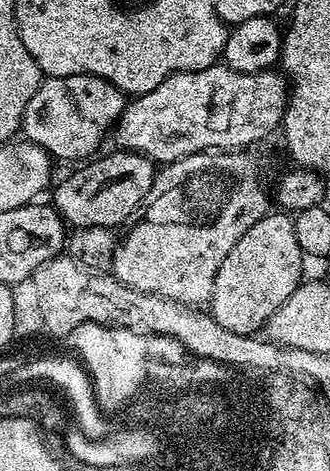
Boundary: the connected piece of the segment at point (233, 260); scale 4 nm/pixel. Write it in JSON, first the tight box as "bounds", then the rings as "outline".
{"bounds":[208,211,304,334],"outline":[[[286,211],[267,213],[240,235],[236,247],[228,251],[228,259],[220,263],[208,302],[210,316],[228,331],[257,334],[292,291],[302,284],[302,261],[304,254],[300,251],[300,243],[296,243],[293,216]]]}

